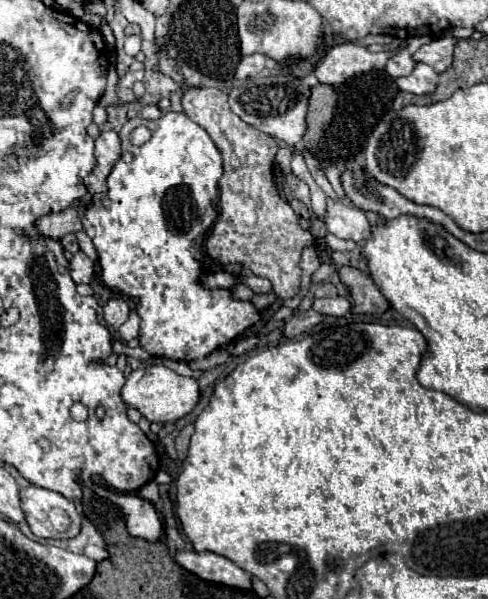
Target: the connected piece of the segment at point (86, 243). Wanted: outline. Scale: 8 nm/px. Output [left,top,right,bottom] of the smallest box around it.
[76,231,98,261]

